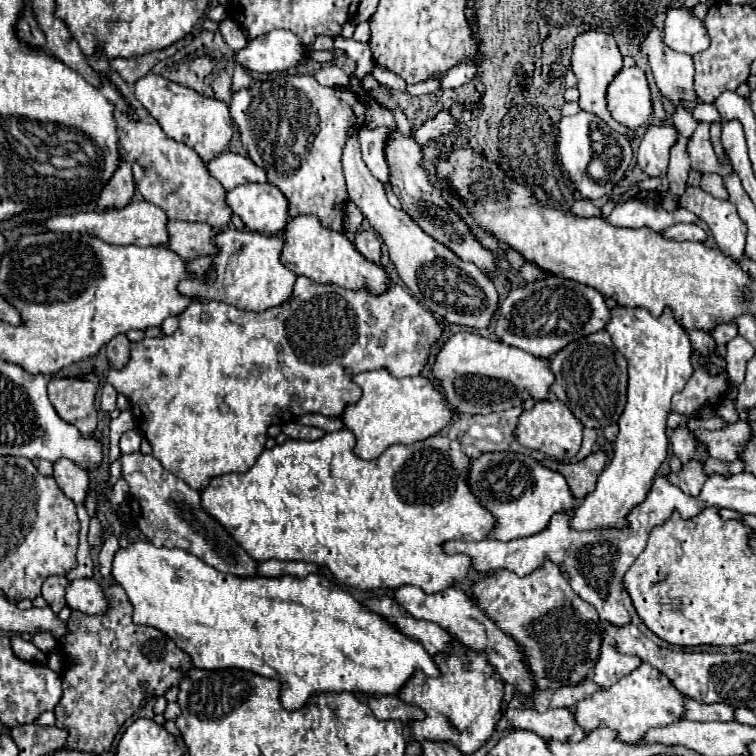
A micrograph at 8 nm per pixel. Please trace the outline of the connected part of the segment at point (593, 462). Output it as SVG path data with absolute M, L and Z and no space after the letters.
M601 450L591 452L585 460L575 462L575 464L561 464L557 460L551 460L551 458L541 460L543 466L547 466L547 468L565 476L565 480L569 484L569 490L571 490L571 494L575 496L577 502L581 502L587 494L591 494L595 490L597 476L605 468L605 462L607 462L607 456Z

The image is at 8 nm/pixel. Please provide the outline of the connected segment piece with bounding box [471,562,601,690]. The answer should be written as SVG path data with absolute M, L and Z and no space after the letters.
M547 562L523 578L507 570L493 572L473 586L471 596L503 632L531 652L531 668L535 668L535 676L539 676L539 690L557 690L565 684L577 684L593 670L601 636L589 630L587 620L599 620L599 616L591 604L571 590L559 566Z

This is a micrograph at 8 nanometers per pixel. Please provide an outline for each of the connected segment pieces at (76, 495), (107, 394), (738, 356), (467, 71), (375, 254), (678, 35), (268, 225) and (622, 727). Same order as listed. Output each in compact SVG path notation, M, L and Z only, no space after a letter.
M57 460L53 468L53 476L63 494L75 504L83 504L89 494L89 476L79 466L71 464L71 460Z
M105 384L101 392L101 410L113 412L115 408L117 408L117 390L111 384Z
M735 336L729 344L727 344L727 376L729 376L729 382L733 386L739 386L743 382L743 370L745 370L745 364L749 360L749 342L743 338L743 336Z
M457 64L453 68L449 68L445 72L445 76L441 78L441 88L449 90L449 88L457 88L461 84L465 84L467 80L477 76L477 66L469 66L469 64Z
M359 232L353 246L357 248L359 254L363 254L369 262L379 262L381 258L381 242L377 240L377 234L375 232Z
M689 6L671 8L667 12L663 32L663 42L675 52L693 56L709 46L709 34L703 26L703 20L699 20Z
M243 184L225 194L225 202L251 232L277 234L285 228L287 198L273 184Z
M641 664L629 676L623 676L617 684L605 690L597 690L593 696L579 700L573 706L575 722L587 732L595 728L611 728L617 732L621 742L633 744L647 732L651 726L671 724L671 720L679 720L683 714L683 694L663 676L659 670L651 668L649 664Z

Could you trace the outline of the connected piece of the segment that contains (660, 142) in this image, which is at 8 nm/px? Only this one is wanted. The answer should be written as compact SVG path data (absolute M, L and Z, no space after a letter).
M669 122L649 124L637 150L637 164L649 176L661 176L667 172L669 150L679 140L679 130Z

